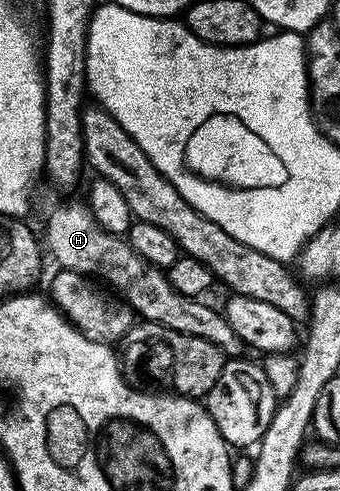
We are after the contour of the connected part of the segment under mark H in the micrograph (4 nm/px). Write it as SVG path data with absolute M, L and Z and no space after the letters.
M69 201L66 205L57 205L49 213L49 218L45 221L45 237L43 233L43 245L49 253L58 262L56 263L62 269L74 269L76 273L82 273L85 277L100 279L112 292L116 293L122 301L126 301L138 318L146 322L161 326L162 329L179 331L183 335L191 335L199 339L207 339L207 343L215 343L227 355L237 355L242 352L243 346L241 340L231 331L231 325L227 323L224 312L220 308L212 309L209 305L204 305L204 300L179 295L175 287L171 287L166 270L156 269L147 259L143 259L137 252L130 247L128 240L124 236L108 233L95 223L91 215L88 204L77 201Z

